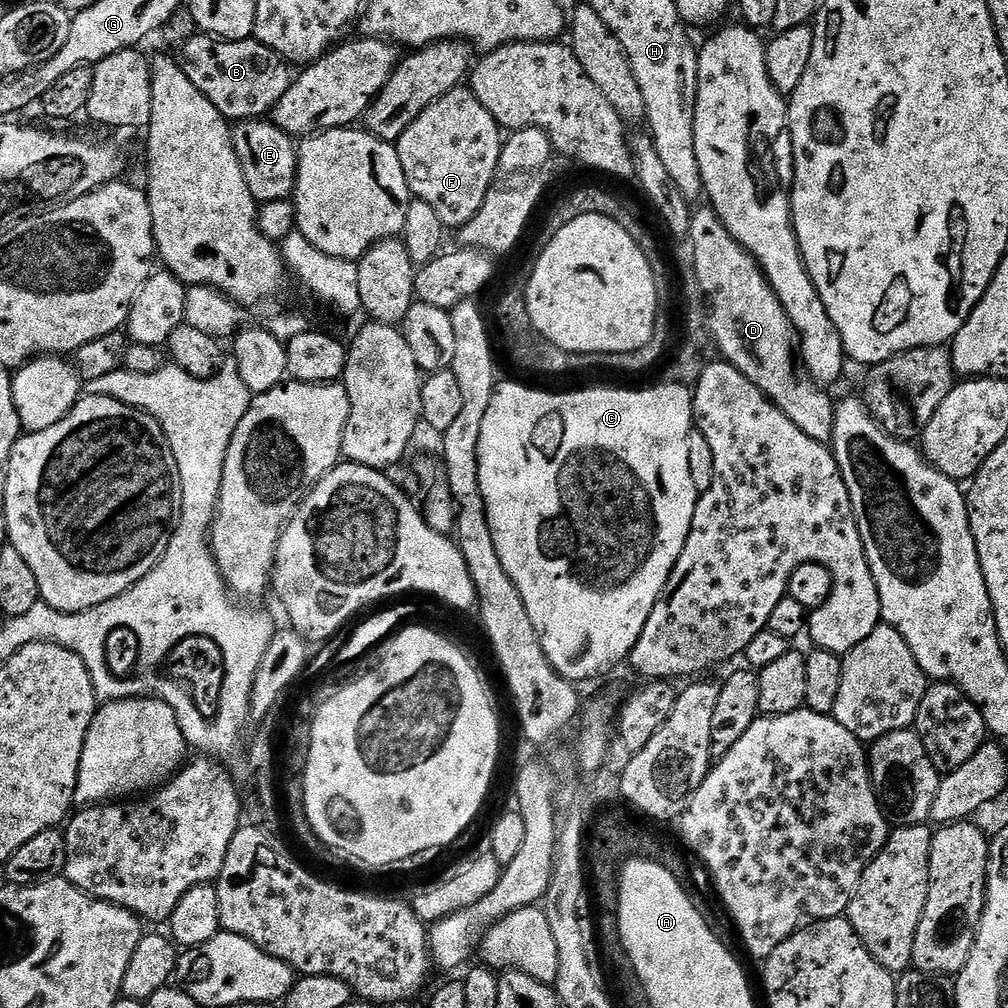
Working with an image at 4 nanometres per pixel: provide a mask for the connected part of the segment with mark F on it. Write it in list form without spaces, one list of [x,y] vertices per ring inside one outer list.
[[[471,87],[455,88],[450,90],[450,94],[442,94],[438,102],[430,102],[430,106],[426,106],[426,110],[422,110],[422,114],[418,114],[410,126],[406,126],[394,143],[413,197],[427,202],[438,213],[438,218],[442,218],[445,229],[459,230],[466,222],[470,222],[470,218],[474,218],[474,214],[478,214],[486,194],[494,187],[495,180],[492,179],[498,176],[502,129],[490,110],[478,102]]]

